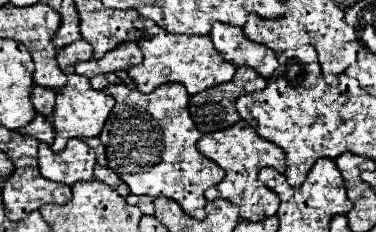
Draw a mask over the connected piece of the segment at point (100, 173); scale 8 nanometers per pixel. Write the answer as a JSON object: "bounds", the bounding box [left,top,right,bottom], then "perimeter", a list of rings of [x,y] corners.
{"bounds":[95,166,129,196],"perimeter":[[[95,166],[95,178],[99,180],[99,182],[105,182],[107,186],[111,186],[119,196],[129,196],[129,190],[127,190],[127,186],[123,186],[123,182],[119,182],[119,178],[115,176],[115,172],[111,170],[111,168],[107,168],[107,166]]]}

